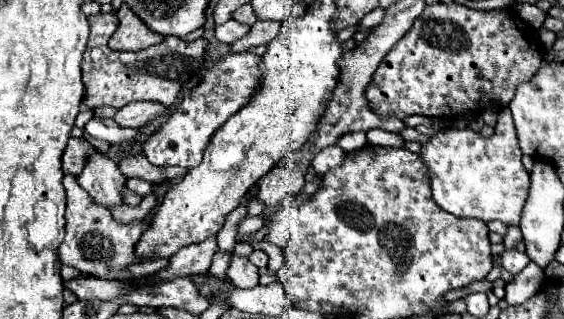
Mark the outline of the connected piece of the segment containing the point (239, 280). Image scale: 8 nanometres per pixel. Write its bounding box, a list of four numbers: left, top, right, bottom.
[227,256,259,288]

